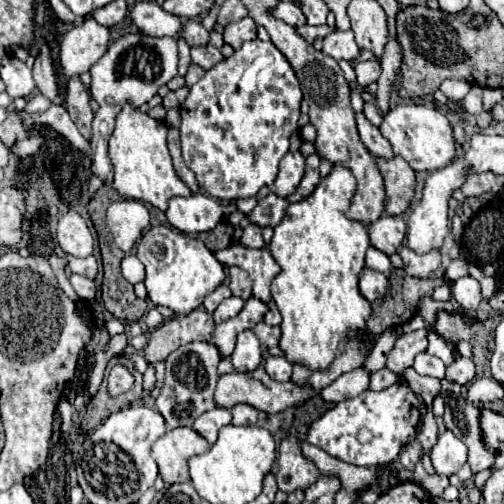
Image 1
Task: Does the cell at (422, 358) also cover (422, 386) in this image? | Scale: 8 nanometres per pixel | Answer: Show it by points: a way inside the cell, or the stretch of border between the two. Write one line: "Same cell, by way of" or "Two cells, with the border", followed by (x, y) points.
Two cells, with the border (412, 368), (416, 371), (416, 373), (419, 373), (424, 377), (434, 377), (435, 379), (441, 380)

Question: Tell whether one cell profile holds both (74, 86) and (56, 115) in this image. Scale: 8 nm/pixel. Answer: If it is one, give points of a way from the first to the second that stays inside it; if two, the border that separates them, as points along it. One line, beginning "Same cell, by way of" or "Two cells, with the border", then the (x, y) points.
Two cells, with the border (63, 103), (78, 131), (90, 141)

